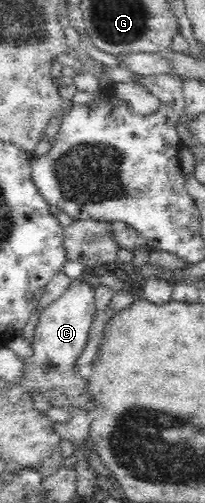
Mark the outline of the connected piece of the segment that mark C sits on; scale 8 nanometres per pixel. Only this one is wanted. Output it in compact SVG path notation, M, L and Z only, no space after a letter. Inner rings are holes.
M81 278L72 279L71 286L61 298L43 307L32 338L33 354L26 362L24 361L26 370L21 377L21 387L29 396L41 396L53 407L70 410L76 408L76 410L85 410L89 414L91 410L97 408L97 402L91 400L92 392L90 392L88 376L81 374L81 370L75 372L77 358L85 352L89 344L95 312L97 312L95 287L93 284L81 282ZM47 364L53 366L53 371L40 372L40 369Z

